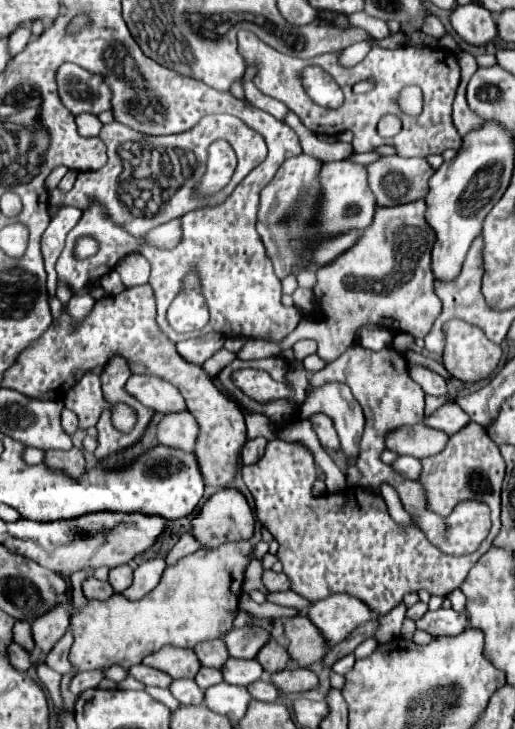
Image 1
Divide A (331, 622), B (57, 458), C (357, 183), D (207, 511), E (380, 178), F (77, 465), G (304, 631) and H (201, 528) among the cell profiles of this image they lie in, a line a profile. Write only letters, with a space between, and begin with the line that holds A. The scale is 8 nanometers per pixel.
A
B F
C
D H
E
G

